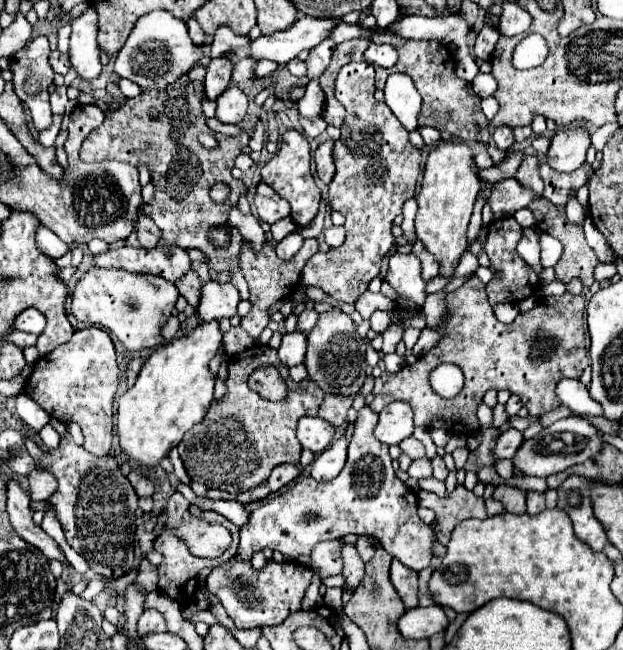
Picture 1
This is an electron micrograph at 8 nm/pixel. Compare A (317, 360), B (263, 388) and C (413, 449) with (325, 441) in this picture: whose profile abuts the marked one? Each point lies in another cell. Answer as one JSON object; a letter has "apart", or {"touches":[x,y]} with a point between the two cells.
{"A":"apart","B":"apart","C":"apart"}

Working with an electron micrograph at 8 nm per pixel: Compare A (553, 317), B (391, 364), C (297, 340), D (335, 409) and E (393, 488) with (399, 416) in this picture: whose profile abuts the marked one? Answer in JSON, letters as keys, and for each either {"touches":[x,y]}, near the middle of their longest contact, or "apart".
{"A":{"touches":[402,401]},"B":"apart","C":"apart","D":"apart","E":{"touches":[374,434]}}

